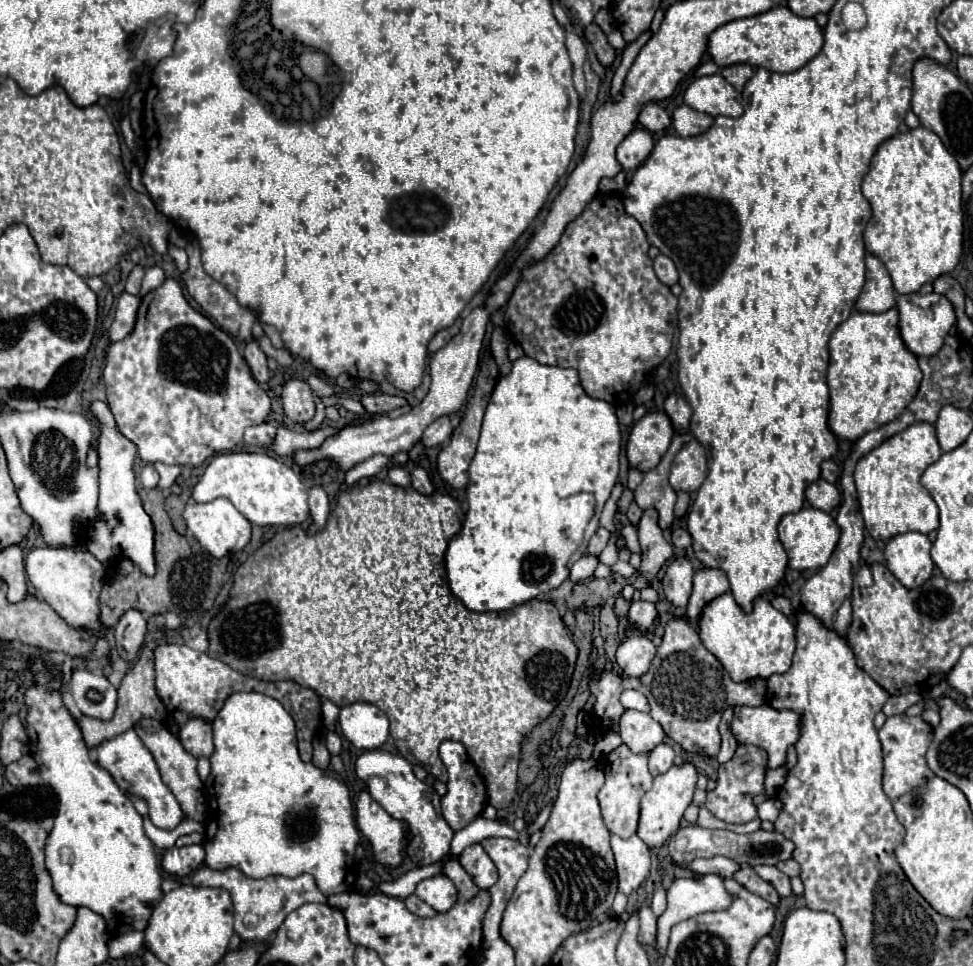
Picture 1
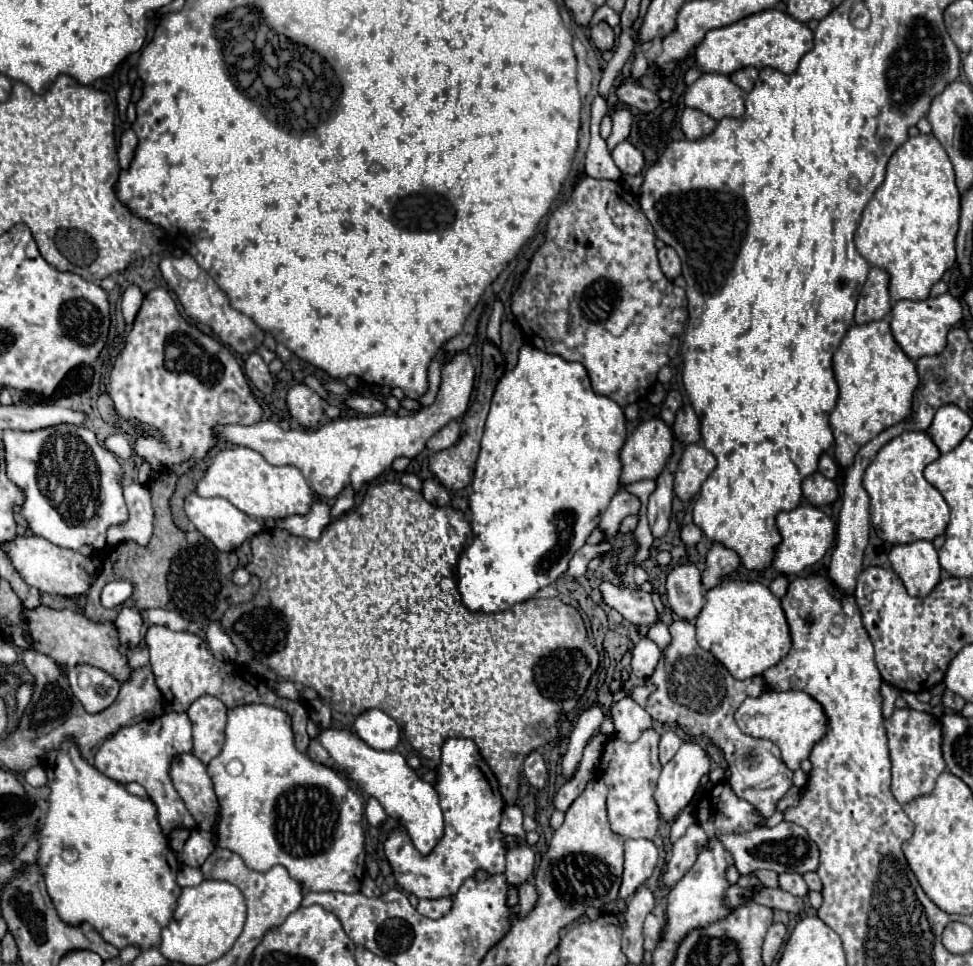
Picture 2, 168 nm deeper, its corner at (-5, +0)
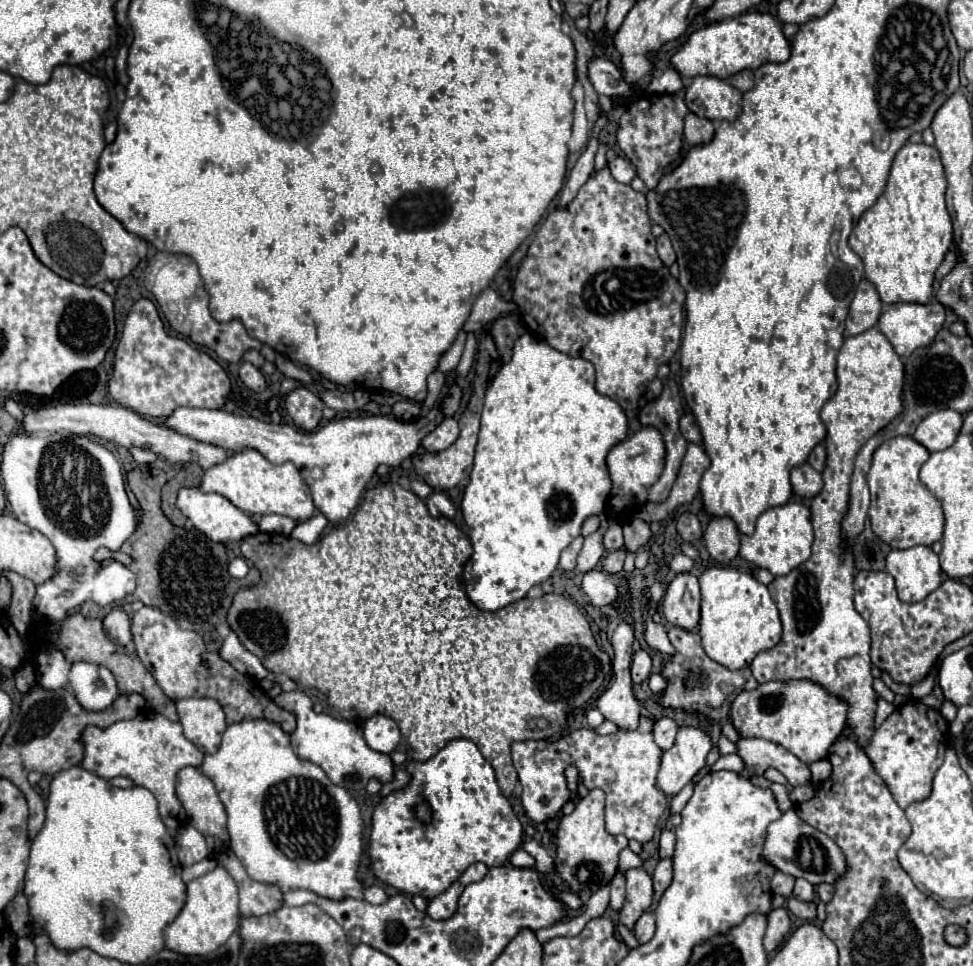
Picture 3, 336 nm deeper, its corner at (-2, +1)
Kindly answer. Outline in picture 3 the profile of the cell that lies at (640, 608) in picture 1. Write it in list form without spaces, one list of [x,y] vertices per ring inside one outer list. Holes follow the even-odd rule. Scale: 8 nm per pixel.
[[[592,569],[590,573],[584,575],[582,591],[590,597],[592,605],[596,605],[596,607],[612,605],[620,597],[620,591],[614,585],[612,575],[608,575],[604,571],[598,571],[598,569]]]

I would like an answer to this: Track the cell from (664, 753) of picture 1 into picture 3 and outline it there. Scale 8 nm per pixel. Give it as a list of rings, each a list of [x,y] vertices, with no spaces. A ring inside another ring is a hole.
[[[668,717],[654,723],[654,741],[662,751],[668,751],[674,745],[676,733],[678,733],[678,725]]]

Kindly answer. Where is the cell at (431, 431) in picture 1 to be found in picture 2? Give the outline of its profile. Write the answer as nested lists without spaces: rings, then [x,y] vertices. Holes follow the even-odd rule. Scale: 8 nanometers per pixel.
[[[453,420],[445,426],[445,428],[441,428],[437,434],[433,434],[431,438],[429,438],[429,442],[427,442],[427,450],[431,450],[431,452],[439,452],[439,450],[445,450],[445,448],[449,448],[449,446],[453,446],[455,442],[457,442],[457,438],[460,436],[460,426],[456,420]]]

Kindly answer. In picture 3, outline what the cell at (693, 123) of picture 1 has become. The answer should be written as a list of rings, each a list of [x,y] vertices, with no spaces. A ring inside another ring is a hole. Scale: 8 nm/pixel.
[[[688,113],[684,119],[684,139],[690,145],[704,145],[714,135],[714,123],[710,119]]]

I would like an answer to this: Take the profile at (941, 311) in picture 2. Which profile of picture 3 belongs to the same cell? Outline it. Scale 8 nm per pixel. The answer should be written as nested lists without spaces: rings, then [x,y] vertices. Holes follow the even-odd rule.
[[[932,299],[930,303],[894,303],[894,305],[888,305],[880,319],[878,319],[878,329],[886,335],[886,339],[892,343],[894,351],[900,355],[900,357],[908,357],[912,351],[916,351],[918,347],[928,347],[936,333],[942,329],[946,321],[946,307]]]

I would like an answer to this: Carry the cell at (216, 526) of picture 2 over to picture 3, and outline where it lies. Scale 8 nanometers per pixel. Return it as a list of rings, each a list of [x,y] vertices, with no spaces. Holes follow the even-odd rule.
[[[180,489],[178,491],[178,509],[194,523],[198,531],[202,531],[208,539],[216,543],[226,543],[226,541],[240,541],[248,535],[256,535],[260,529],[258,525],[238,507],[234,507],[226,497],[218,493],[200,493],[200,489]]]

